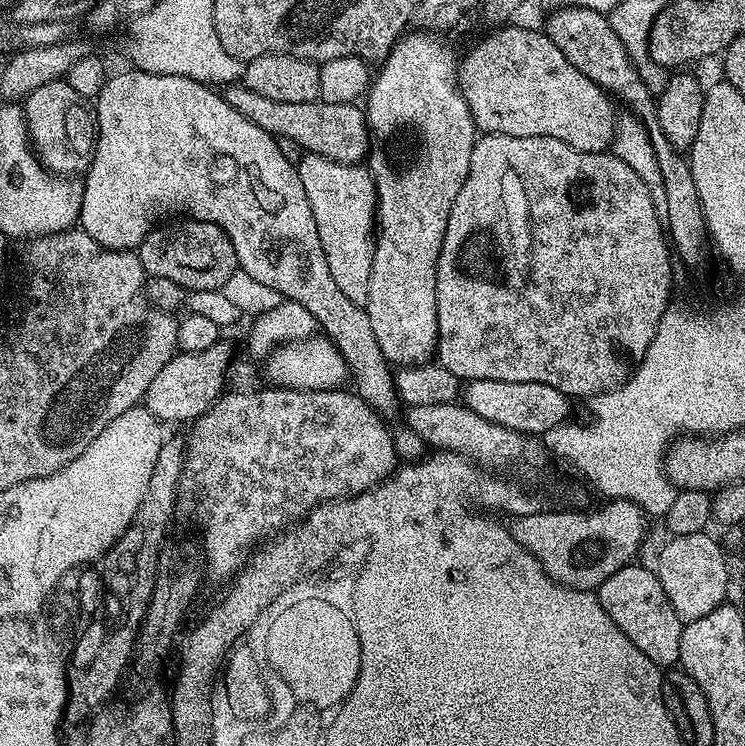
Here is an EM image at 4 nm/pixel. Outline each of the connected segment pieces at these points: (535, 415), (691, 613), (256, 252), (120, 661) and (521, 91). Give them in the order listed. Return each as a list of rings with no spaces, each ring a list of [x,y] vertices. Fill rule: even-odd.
[[[494,378],[469,380],[462,388],[462,403],[478,414],[478,418],[506,426],[506,430],[514,430],[525,437],[543,437],[545,432],[554,430],[554,426],[569,419],[569,397],[554,390],[554,386],[545,386],[543,382],[494,382]]]
[[[702,531],[668,538],[660,552],[660,561],[654,564],[656,577],[662,582],[662,590],[666,590],[666,598],[670,598],[674,614],[678,614],[684,624],[703,618],[729,599],[728,564],[724,561],[719,542],[708,535],[707,531]]]
[[[127,70],[109,75],[108,81],[102,86],[102,90],[97,94],[94,101],[94,115],[98,135],[96,138],[96,153],[92,159],[92,164],[88,167],[86,175],[83,177],[84,194],[82,196],[82,210],[80,211],[79,227],[84,229],[94,242],[106,246],[110,250],[126,252],[139,249],[140,244],[153,228],[161,223],[160,216],[168,216],[171,212],[176,214],[187,214],[193,220],[210,222],[217,224],[222,231],[234,242],[234,254],[239,271],[250,275],[256,283],[273,287],[281,293],[283,299],[293,300],[310,310],[316,319],[319,331],[328,339],[333,340],[336,349],[342,354],[344,361],[348,363],[348,371],[354,377],[354,391],[361,396],[375,412],[380,413],[381,417],[389,418],[396,412],[396,407],[401,407],[400,395],[396,393],[396,377],[393,365],[389,364],[388,359],[382,354],[378,346],[378,338],[374,338],[374,329],[370,327],[367,307],[350,302],[342,290],[338,290],[338,282],[334,282],[334,274],[330,274],[330,262],[326,262],[326,254],[322,250],[322,238],[318,238],[318,226],[314,226],[314,214],[310,210],[310,202],[306,198],[306,190],[302,190],[302,178],[297,165],[286,162],[282,150],[278,150],[276,137],[262,130],[262,126],[254,126],[250,118],[242,118],[234,106],[226,103],[223,95],[215,87],[199,84],[196,80],[191,80],[185,76],[159,76],[149,72],[137,72]]]
[[[116,612],[102,617],[101,620],[89,619],[90,622],[85,626],[84,633],[77,640],[75,637],[71,645],[66,705],[66,716],[69,721],[80,720],[84,715],[87,717],[93,710],[107,705],[111,701],[108,699],[111,698],[112,691],[120,684],[120,675],[123,672],[125,675],[129,671],[132,645],[136,642],[138,624],[131,616]]]
[[[500,28],[490,33],[485,40],[473,46],[465,60],[463,57],[459,61],[458,79],[460,91],[464,93],[470,114],[481,133],[493,136],[545,136],[558,138],[566,142],[566,146],[574,146],[574,150],[609,151],[618,119],[618,112],[612,109],[613,101],[604,89],[590,82],[582,70],[577,70],[543,31]]]

